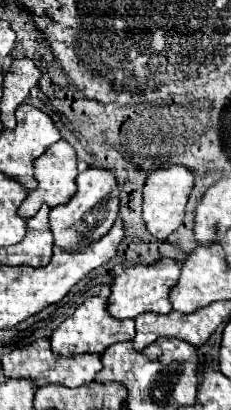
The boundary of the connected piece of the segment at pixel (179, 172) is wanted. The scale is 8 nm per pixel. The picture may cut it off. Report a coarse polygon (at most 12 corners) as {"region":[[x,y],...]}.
{"region":[[184,166],[148,174],[142,218],[156,240],[184,220],[194,174]]}

